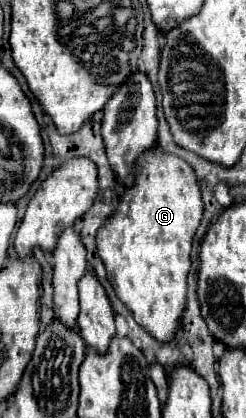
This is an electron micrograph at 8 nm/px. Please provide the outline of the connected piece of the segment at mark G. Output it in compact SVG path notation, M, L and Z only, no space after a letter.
M149 148L143 152L141 172L135 174L135 182L125 188L115 214L97 232L97 254L107 268L117 298L161 342L175 336L185 310L191 242L201 214L201 190L193 168L183 158Z

